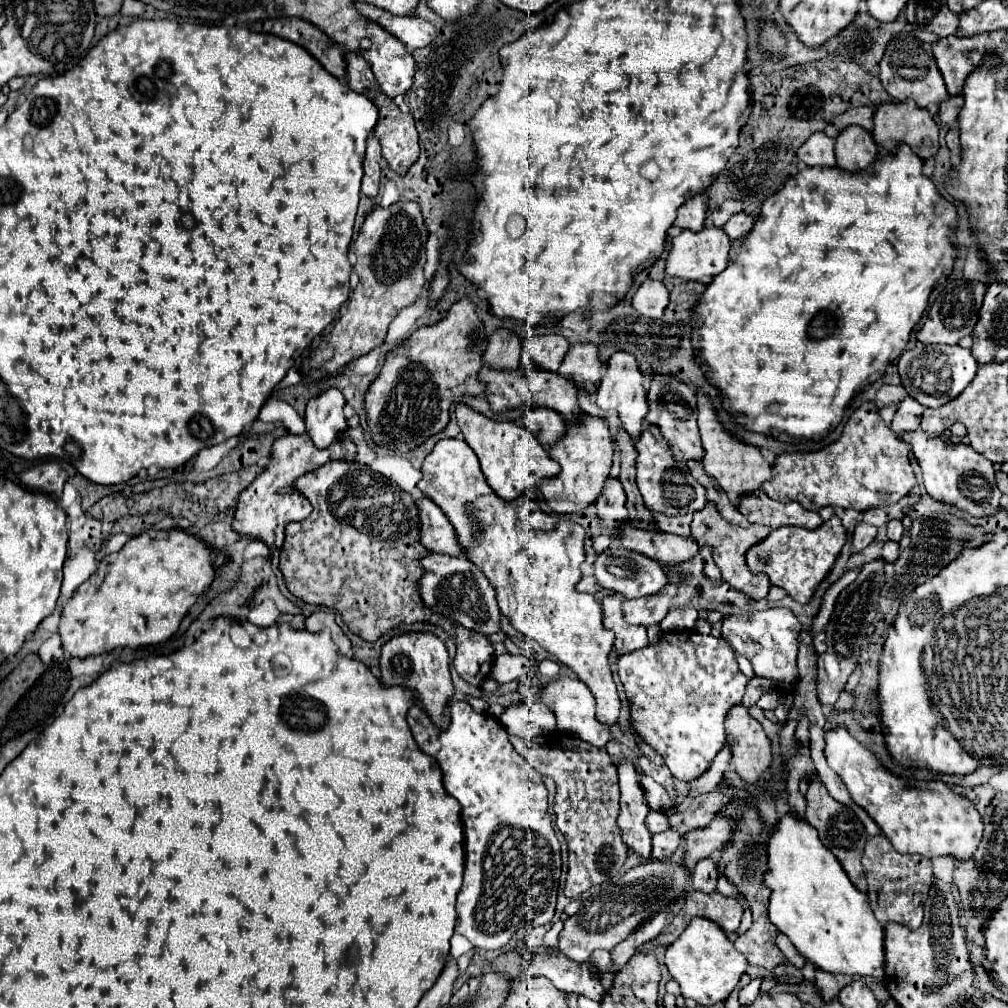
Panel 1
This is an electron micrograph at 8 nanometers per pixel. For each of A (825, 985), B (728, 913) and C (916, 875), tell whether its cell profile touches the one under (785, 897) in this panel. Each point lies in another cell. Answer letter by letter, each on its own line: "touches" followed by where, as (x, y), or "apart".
A: touches (832, 972)
B: apart
C: touches (872, 911)

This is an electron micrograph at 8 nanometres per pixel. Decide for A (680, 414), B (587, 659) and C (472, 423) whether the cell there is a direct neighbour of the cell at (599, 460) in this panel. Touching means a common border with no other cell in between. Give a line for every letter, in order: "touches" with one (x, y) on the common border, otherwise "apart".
A: apart
B: touches (561, 513)
C: touches (557, 464)

